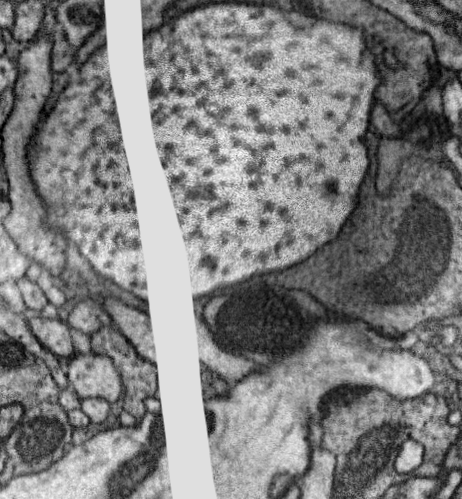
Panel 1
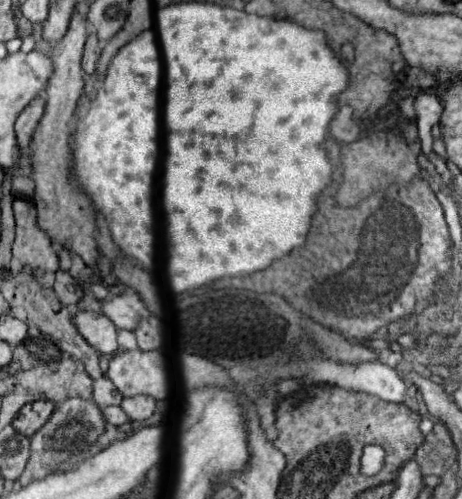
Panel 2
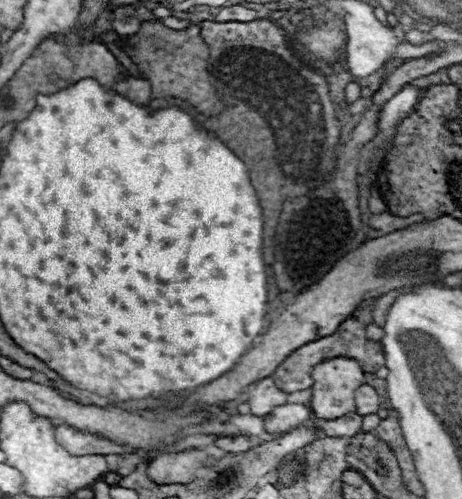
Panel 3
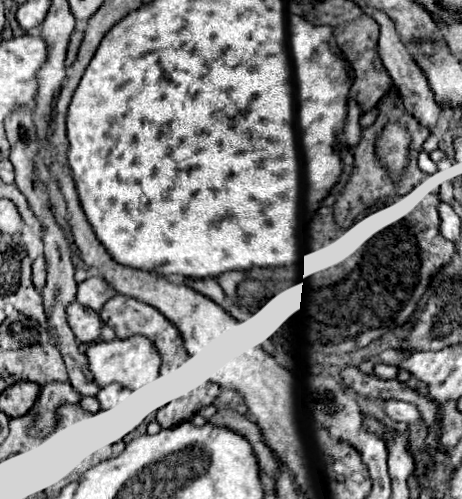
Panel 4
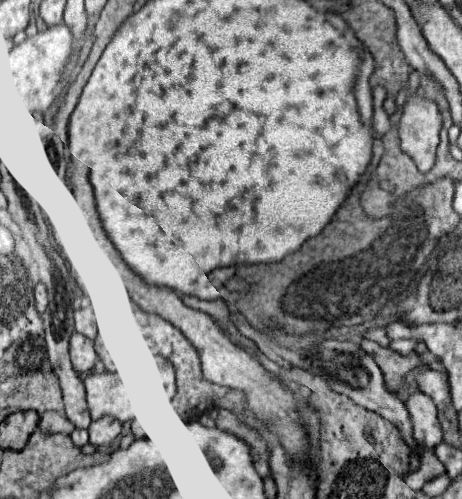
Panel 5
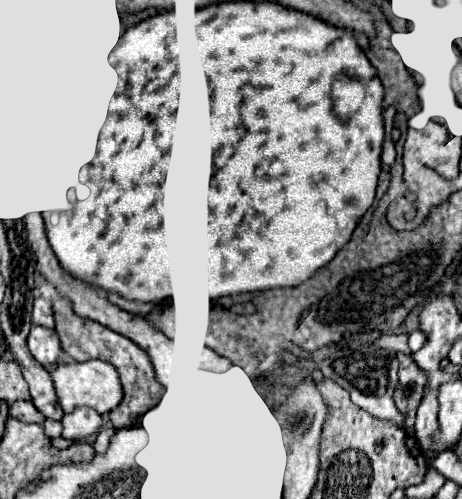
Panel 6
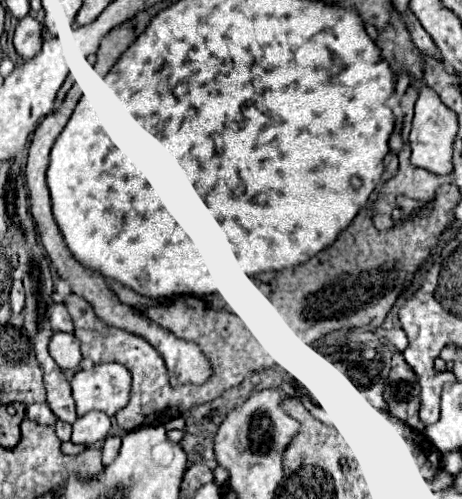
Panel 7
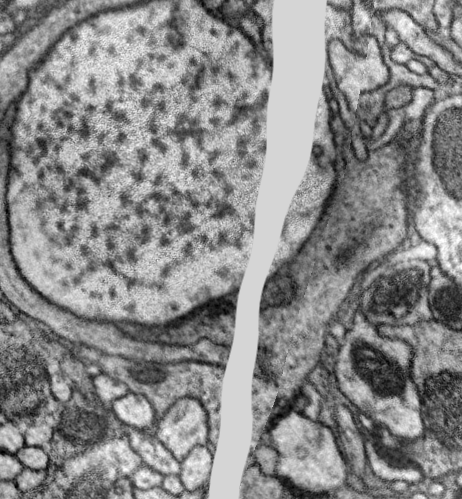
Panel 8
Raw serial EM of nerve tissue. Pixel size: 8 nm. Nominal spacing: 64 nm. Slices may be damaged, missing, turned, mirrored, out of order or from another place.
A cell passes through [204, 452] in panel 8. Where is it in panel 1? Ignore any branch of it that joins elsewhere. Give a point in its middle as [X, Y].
[98, 410]

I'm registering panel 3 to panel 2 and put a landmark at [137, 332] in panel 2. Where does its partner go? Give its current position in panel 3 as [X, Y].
[292, 387]

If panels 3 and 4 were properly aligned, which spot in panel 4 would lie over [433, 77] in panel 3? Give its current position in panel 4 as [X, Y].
[420, 430]

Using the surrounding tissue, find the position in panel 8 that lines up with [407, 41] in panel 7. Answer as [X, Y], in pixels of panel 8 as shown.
[241, 3]

